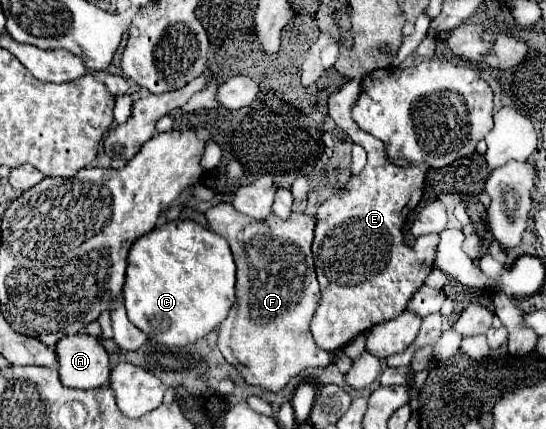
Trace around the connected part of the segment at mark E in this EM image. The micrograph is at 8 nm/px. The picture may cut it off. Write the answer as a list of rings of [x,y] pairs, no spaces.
[[[349,81],[343,85],[341,91],[329,97],[329,115],[335,121],[337,129],[345,131],[349,139],[357,145],[361,145],[367,151],[367,165],[359,175],[355,175],[341,191],[331,195],[327,201],[323,201],[317,209],[317,227],[315,227],[315,241],[313,241],[313,259],[315,259],[315,271],[321,285],[321,305],[317,307],[317,313],[311,323],[311,333],[315,343],[327,351],[341,351],[349,341],[353,341],[357,335],[369,331],[373,325],[395,319],[407,309],[407,303],[411,295],[425,283],[425,277],[433,269],[435,251],[439,237],[437,235],[423,235],[415,239],[413,245],[405,243],[403,237],[403,223],[407,215],[417,207],[423,195],[423,179],[425,173],[419,167],[399,167],[393,165],[387,159],[387,153],[373,135],[365,133],[355,125],[351,119],[351,107],[359,97],[359,81]]]

